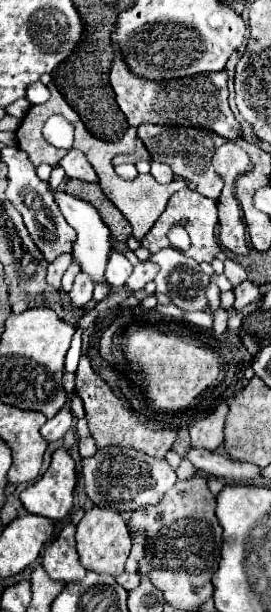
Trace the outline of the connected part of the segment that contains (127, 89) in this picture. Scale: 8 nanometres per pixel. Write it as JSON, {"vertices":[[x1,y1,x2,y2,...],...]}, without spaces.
{"vertices":[[113,43,113,63,109,73,111,87,117,95,117,105,125,113,131,127,143,123,157,123,157,125,185,125,185,127,201,127,215,131,225,139,237,139,239,123,235,121,229,105,227,105,227,73,205,73,187,77,185,81,149,81,145,77,137,77,129,73,125,65,125,57,121,55,119,47]]}

